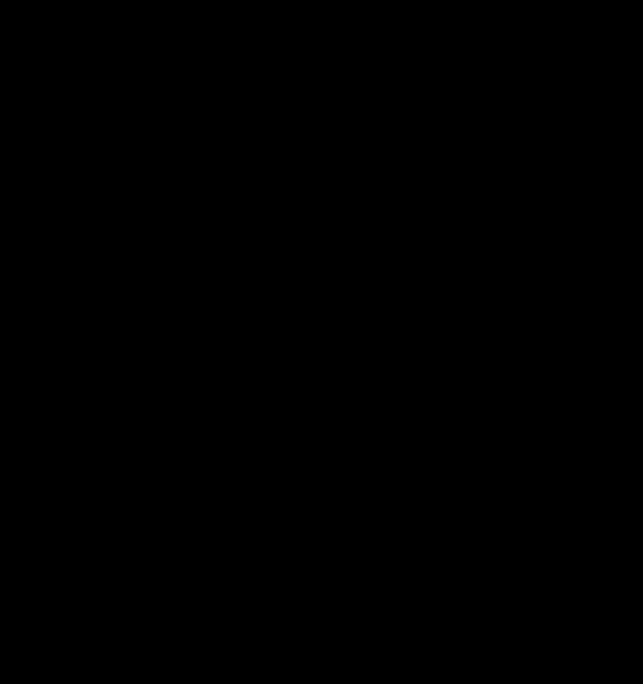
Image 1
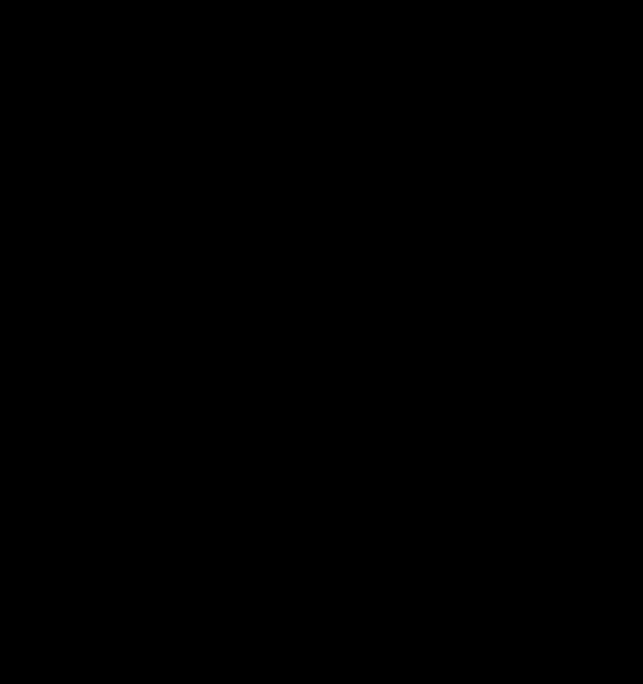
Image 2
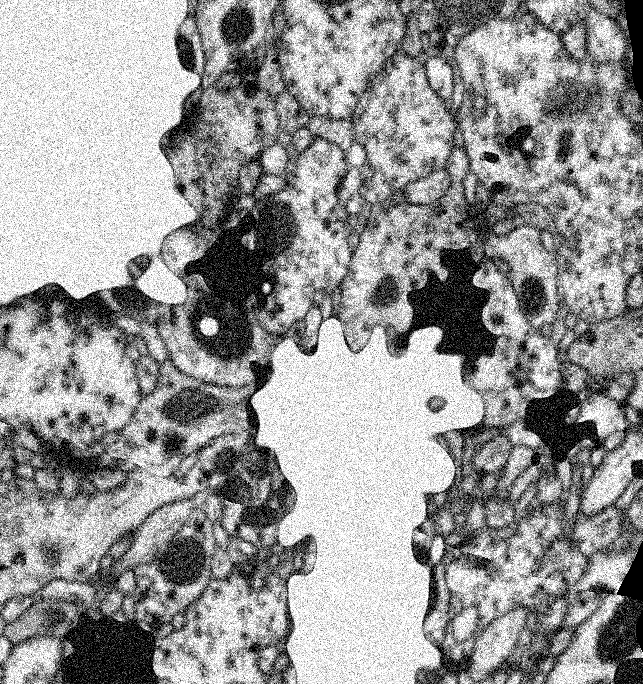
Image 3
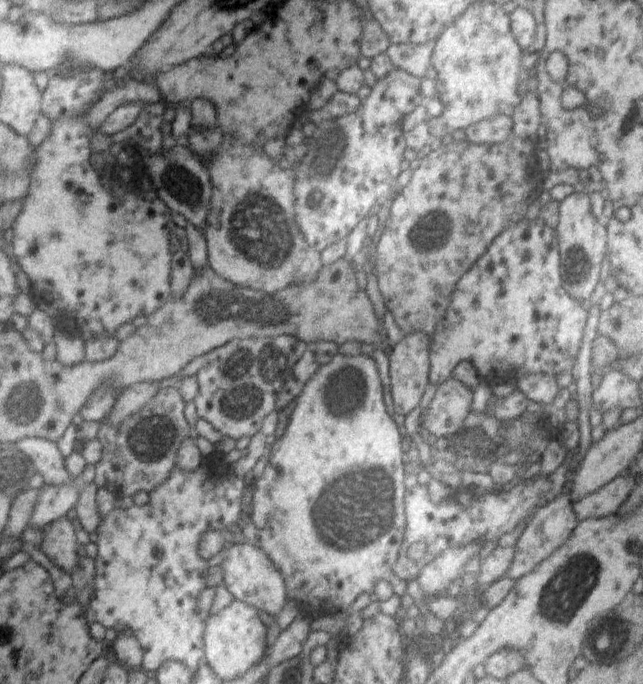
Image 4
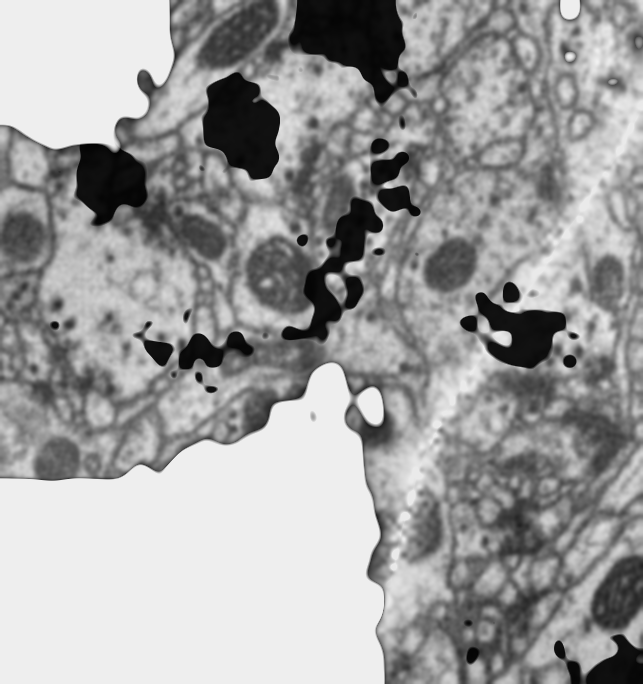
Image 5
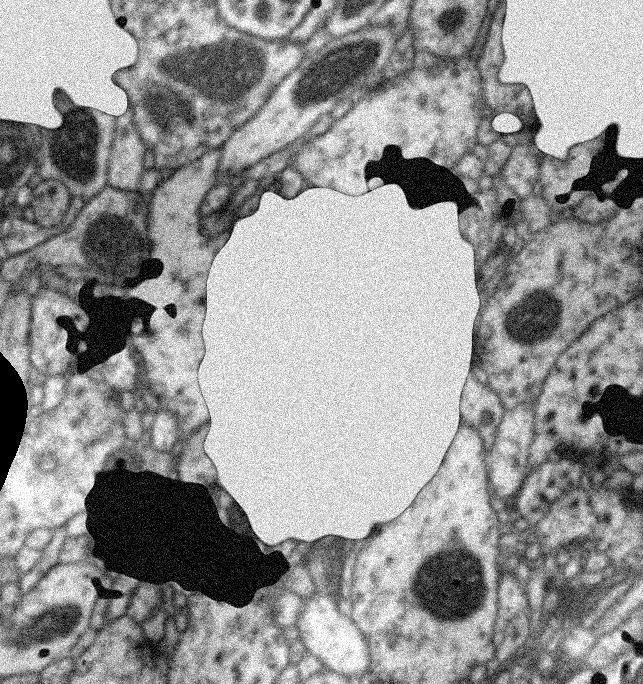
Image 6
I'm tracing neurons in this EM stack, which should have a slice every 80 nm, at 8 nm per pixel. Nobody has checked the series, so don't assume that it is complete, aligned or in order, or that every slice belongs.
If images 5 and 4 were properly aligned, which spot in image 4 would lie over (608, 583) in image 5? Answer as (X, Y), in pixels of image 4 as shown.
(552, 578)

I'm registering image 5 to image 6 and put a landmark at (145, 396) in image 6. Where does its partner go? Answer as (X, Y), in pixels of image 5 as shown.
(69, 387)

